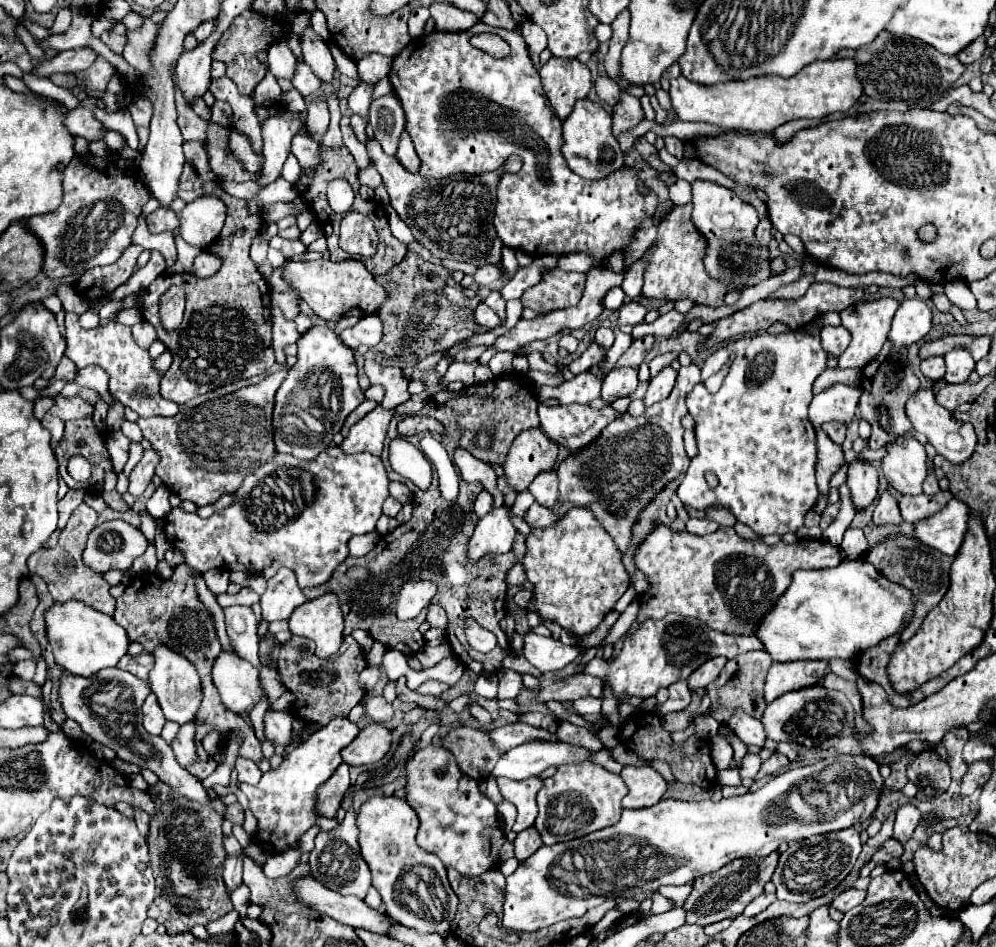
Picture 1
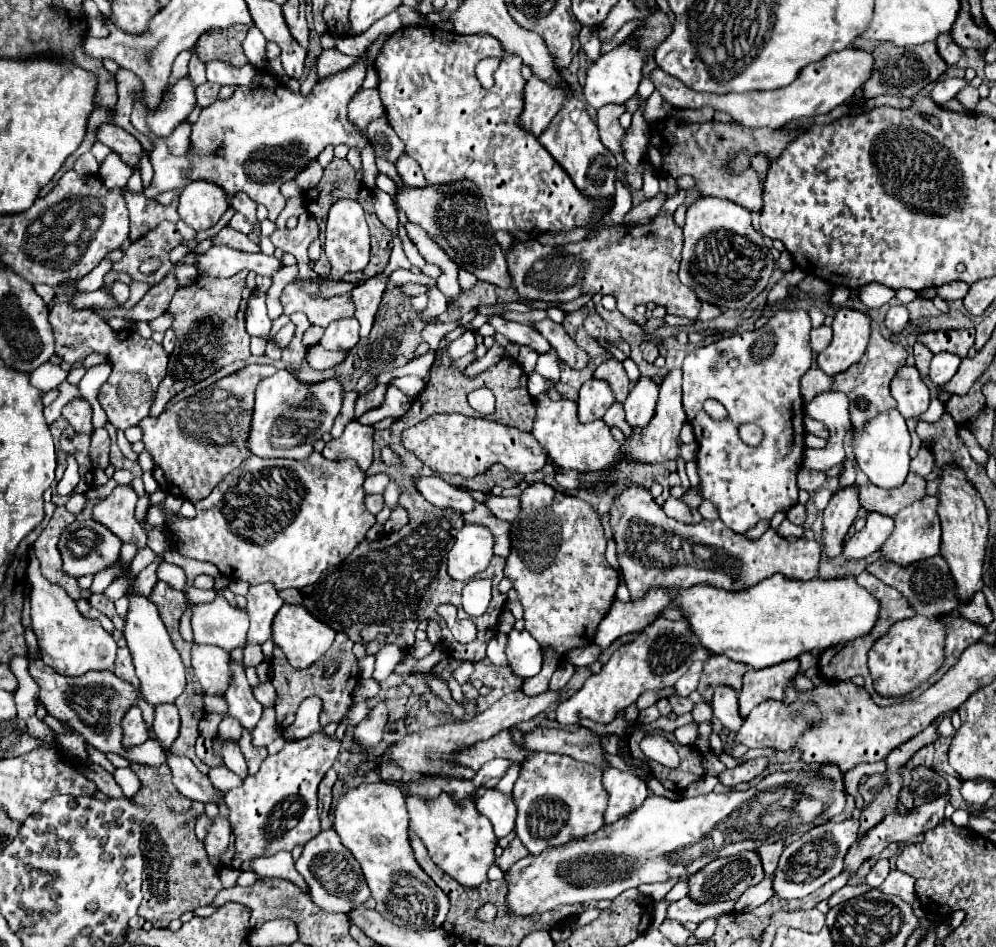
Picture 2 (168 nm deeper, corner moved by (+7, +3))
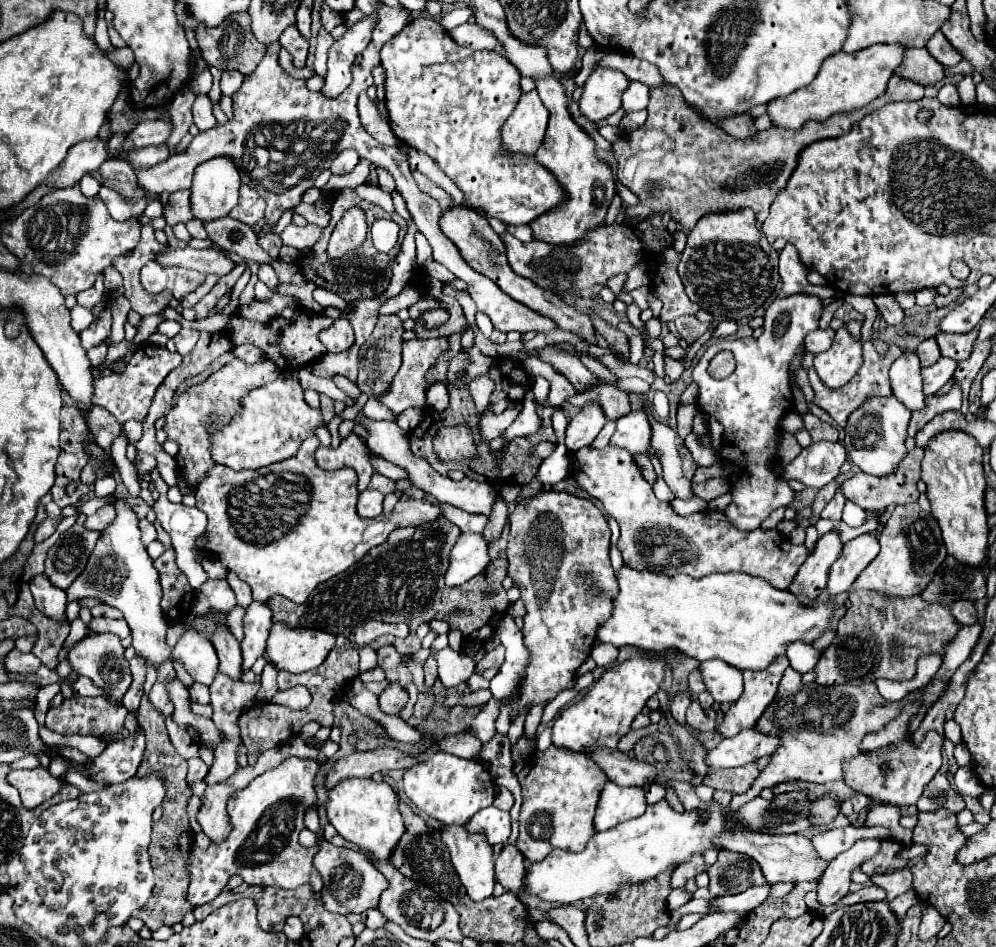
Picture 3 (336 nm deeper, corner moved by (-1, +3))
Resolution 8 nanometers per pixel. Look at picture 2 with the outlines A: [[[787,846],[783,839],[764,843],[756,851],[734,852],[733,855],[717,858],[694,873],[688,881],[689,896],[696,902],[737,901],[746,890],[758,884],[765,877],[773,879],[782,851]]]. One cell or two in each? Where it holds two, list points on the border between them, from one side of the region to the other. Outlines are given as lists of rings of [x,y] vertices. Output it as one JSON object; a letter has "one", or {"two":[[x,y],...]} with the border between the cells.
{"A":{"two":[[755,851],[761,864],[765,876]]}}

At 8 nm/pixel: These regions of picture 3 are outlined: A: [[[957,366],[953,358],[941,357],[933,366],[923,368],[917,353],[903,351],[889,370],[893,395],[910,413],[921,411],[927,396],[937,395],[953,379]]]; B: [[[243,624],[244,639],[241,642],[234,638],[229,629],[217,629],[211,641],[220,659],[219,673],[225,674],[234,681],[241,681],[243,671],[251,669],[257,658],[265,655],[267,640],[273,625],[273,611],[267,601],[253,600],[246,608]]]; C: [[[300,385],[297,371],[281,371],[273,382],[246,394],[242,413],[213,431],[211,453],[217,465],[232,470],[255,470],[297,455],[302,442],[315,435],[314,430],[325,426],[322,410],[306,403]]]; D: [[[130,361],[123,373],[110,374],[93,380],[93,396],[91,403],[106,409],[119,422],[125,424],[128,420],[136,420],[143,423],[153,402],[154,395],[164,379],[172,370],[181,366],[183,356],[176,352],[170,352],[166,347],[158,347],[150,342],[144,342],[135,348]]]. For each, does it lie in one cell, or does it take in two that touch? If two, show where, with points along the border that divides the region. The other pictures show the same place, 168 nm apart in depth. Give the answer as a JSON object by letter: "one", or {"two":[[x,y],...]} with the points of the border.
{"A":{"two":[[923,368],[920,371],[920,375],[922,388],[927,395]]},"B":{"two":[[239,642],[242,657],[241,668],[243,670]]},"C":"one","D":"one"}

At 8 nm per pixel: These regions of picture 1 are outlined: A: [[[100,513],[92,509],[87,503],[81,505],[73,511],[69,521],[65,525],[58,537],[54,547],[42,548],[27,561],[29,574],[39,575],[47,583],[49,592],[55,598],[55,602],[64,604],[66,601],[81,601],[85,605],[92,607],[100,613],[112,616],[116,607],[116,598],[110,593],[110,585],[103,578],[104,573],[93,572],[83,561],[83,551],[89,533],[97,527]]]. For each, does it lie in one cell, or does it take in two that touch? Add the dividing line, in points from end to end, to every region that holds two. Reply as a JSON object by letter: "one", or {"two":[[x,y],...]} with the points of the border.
{"A":"one"}

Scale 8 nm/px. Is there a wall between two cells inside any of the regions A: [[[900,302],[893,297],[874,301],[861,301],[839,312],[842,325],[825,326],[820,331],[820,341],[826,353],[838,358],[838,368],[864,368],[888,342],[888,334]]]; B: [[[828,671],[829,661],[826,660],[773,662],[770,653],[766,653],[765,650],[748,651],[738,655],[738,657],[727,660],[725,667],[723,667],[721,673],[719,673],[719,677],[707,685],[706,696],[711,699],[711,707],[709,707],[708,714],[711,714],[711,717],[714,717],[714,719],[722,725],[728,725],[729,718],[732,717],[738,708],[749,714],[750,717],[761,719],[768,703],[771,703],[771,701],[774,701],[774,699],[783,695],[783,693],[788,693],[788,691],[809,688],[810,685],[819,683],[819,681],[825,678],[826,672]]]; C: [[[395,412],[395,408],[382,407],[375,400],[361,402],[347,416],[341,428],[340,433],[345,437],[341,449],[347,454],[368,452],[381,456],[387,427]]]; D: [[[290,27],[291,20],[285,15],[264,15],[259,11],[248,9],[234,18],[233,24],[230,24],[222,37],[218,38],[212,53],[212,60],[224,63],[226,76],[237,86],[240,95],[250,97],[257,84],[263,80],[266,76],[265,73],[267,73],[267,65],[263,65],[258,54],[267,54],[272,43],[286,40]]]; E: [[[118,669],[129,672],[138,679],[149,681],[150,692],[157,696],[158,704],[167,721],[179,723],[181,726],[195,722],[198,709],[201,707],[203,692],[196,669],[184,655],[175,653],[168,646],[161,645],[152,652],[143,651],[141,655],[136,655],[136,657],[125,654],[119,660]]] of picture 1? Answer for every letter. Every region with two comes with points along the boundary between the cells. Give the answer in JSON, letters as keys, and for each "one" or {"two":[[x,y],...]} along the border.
{"A":{"two":[[842,325],[848,332],[850,339],[838,358]]},"B":{"two":[[773,662],[765,673],[763,685],[763,698],[767,704]]},"C":{"two":[[378,404],[358,420],[349,429],[345,437]]},"D":"one","E":{"two":[[152,652],[153,666],[148,672],[148,679]]}}

